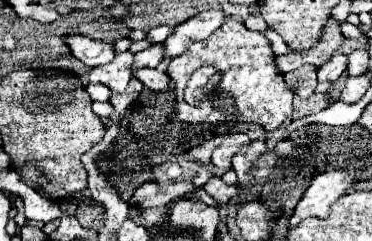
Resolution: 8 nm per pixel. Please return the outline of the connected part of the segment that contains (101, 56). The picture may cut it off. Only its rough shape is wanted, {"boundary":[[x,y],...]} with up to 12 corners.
{"boundary":[[69,37],[71,53],[87,67],[115,57],[113,43]]}

